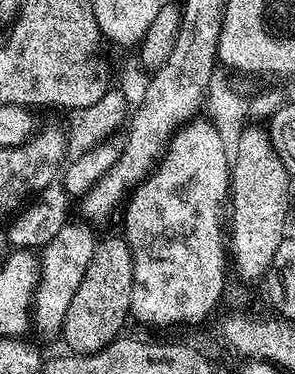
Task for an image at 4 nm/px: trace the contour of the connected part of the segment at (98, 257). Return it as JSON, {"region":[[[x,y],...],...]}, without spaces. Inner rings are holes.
{"region":[[[117,237],[117,239],[102,238],[91,257],[91,265],[87,265],[87,273],[83,273],[83,282],[79,285],[75,297],[71,297],[71,305],[67,305],[67,317],[63,317],[63,325],[59,335],[60,338],[65,338],[65,343],[69,346],[66,348],[70,352],[76,353],[80,347],[94,347],[98,351],[124,332],[121,330],[125,327],[125,319],[130,318],[132,281],[133,251],[129,247],[129,242],[123,237]]]}

